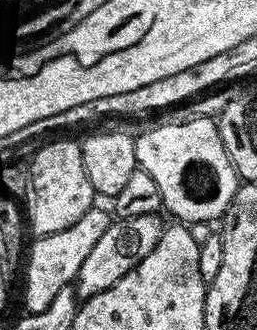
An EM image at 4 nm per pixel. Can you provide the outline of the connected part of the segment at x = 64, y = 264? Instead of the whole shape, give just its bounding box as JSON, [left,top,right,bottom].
[23,208,114,314]

